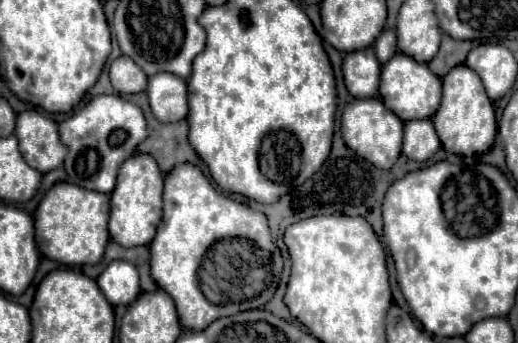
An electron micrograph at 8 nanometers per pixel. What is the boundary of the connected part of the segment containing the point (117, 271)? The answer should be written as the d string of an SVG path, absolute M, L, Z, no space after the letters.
M113 261L97 279L99 289L111 305L131 305L139 293L139 273L129 261Z

